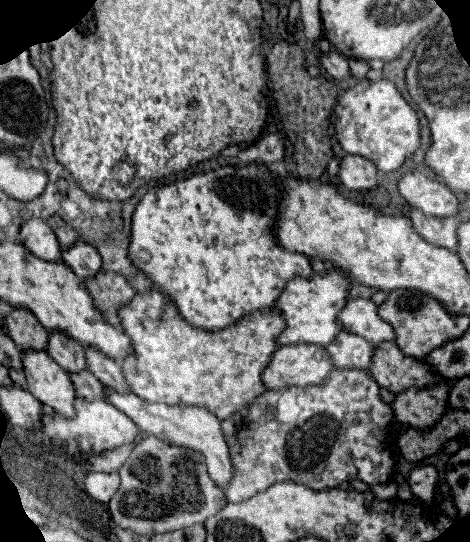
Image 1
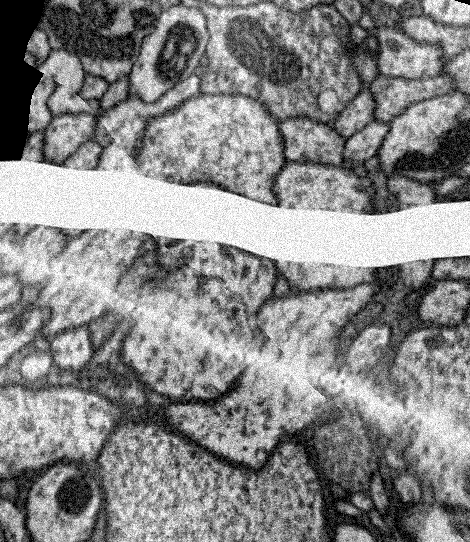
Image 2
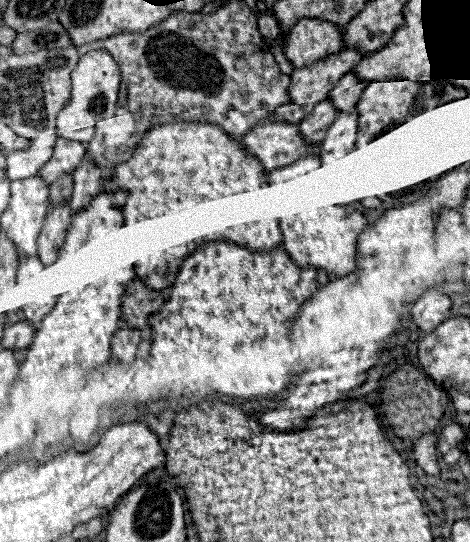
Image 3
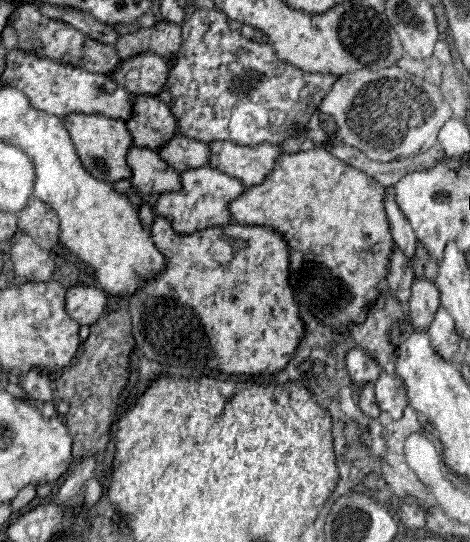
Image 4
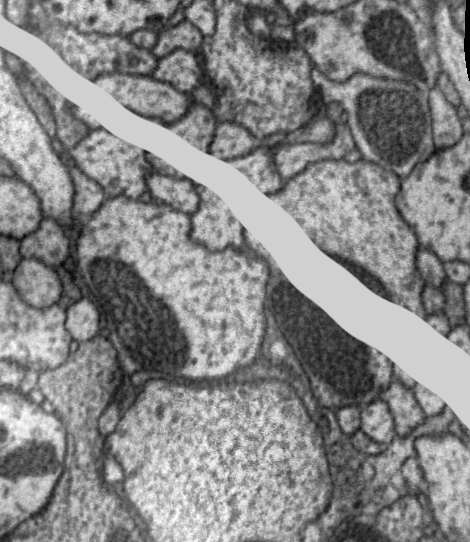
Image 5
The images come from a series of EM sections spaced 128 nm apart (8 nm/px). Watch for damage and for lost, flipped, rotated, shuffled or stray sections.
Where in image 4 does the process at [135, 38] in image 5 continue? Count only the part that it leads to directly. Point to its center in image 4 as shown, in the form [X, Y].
[105, 34]

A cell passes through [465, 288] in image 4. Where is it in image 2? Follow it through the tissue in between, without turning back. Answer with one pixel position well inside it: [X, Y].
[66, 132]

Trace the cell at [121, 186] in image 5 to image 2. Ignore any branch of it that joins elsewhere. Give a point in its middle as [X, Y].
[434, 139]

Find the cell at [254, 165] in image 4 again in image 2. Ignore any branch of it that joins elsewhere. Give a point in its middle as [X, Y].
[306, 140]

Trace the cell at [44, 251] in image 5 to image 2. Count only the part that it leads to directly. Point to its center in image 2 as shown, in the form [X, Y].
[417, 200]

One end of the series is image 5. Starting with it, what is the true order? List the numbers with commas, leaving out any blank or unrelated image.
5, 4, 1, 3, 2

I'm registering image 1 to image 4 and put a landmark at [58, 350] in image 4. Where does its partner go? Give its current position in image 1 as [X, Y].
[353, 119]

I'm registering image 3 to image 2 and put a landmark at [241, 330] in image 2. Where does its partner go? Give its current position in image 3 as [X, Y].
[266, 323]

